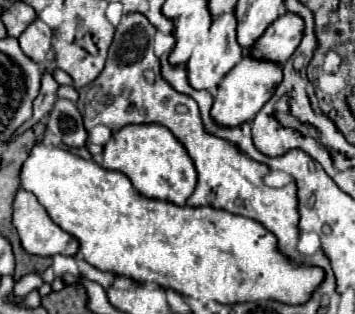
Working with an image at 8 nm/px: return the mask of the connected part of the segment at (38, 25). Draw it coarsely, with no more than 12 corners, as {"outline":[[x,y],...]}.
{"outline":[[34,19],[18,37],[32,61],[42,63],[52,47],[54,31]]}

